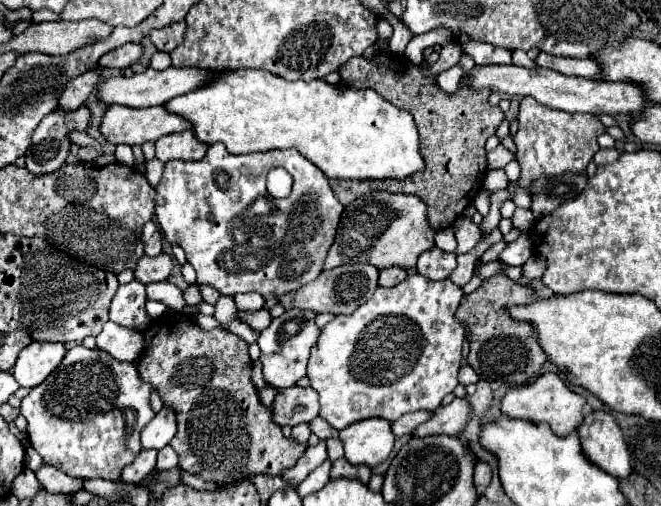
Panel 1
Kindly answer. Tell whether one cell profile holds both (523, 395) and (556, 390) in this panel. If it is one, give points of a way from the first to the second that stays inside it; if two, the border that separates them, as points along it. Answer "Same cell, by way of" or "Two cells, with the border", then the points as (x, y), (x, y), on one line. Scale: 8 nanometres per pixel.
Same cell, by way of (544, 385)

